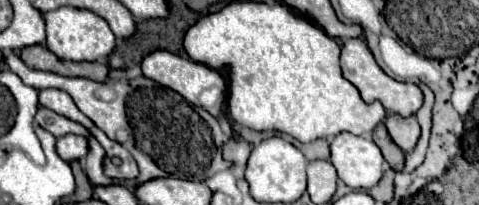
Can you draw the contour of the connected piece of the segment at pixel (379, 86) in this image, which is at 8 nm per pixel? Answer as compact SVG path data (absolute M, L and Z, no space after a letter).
M349 38L343 48L341 48L341 70L343 76L355 84L361 92L361 98L365 102L375 102L379 100L387 110L399 114L399 116L413 116L421 104L423 104L423 92L415 86L415 84L405 84L405 82L397 82L391 76L387 76L375 62L371 50L367 48L367 44L361 38Z

